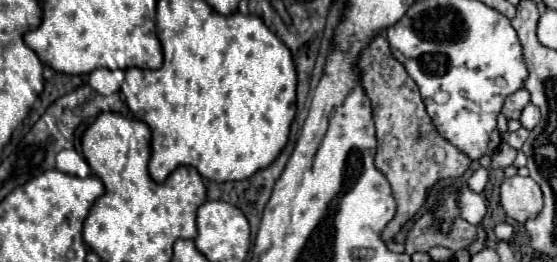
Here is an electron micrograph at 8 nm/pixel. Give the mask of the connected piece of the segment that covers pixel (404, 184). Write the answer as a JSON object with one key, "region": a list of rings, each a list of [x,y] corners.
{"region":[[[378,35],[362,51],[360,71],[364,91],[372,101],[372,117],[376,123],[378,151],[374,165],[388,179],[398,207],[394,219],[382,231],[382,239],[392,241],[394,235],[406,225],[406,221],[410,221],[426,203],[428,191],[442,179],[462,177],[468,171],[472,159],[436,131],[432,119],[426,113],[418,85],[406,73],[404,65],[394,59],[384,35]]]}

